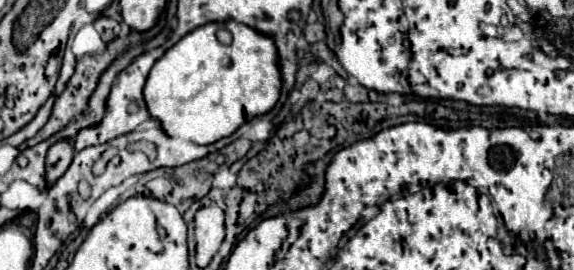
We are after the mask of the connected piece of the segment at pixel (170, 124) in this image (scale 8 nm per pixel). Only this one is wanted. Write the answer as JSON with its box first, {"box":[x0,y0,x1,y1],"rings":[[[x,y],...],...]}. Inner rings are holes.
{"box":[145,23,281,145],"rings":[[[207,23],[193,29],[165,51],[149,73],[145,103],[171,137],[209,145],[229,137],[245,121],[265,115],[279,101],[281,71],[275,39],[241,23],[239,39],[233,35],[233,43],[223,45],[215,37],[219,27],[223,25]]]}

